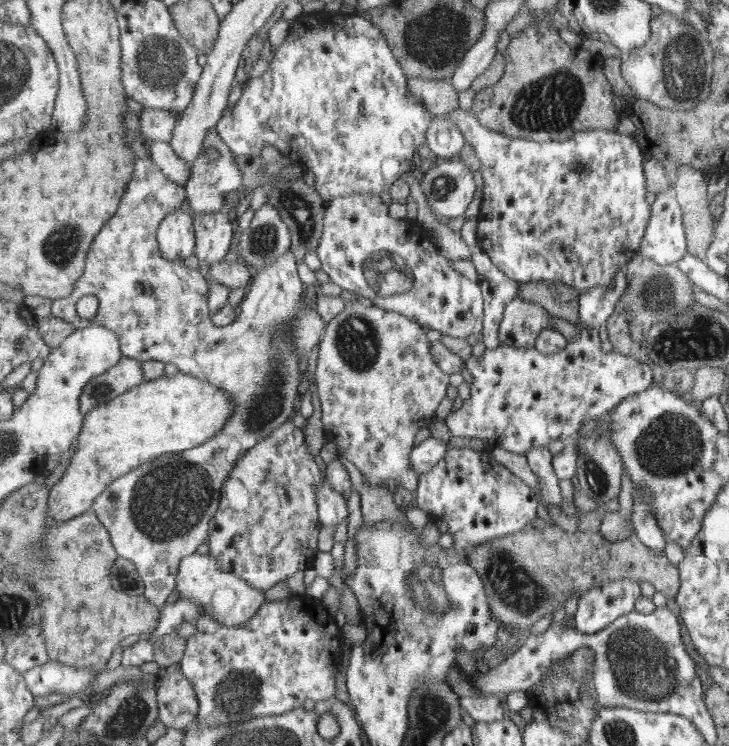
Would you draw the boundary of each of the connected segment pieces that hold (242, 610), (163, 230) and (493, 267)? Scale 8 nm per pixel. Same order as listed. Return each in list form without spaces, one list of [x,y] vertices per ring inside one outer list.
[[[193,554],[187,556],[180,566],[178,575],[178,599],[193,601],[201,605],[201,614],[214,616],[221,624],[227,626],[243,626],[249,622],[257,611],[265,605],[265,592],[257,588],[251,588],[248,580],[241,579],[239,575],[223,572],[211,554]]]
[[[186,206],[162,220],[158,241],[163,256],[177,260],[194,255],[197,248],[196,217]]]
[[[478,243],[472,251],[472,262],[486,301],[486,330],[483,331],[483,340],[487,349],[494,349],[503,344],[500,335],[504,310],[508,302],[517,298],[519,282],[509,278]]]

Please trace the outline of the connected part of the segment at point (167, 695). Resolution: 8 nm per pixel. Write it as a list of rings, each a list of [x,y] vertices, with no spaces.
[[[179,669],[158,677],[160,716],[165,726],[185,730],[196,722],[200,700],[194,684]]]

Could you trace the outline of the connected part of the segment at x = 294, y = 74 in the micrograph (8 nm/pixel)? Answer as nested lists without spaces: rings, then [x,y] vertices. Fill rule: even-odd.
[[[329,12],[303,14],[292,22],[287,40],[281,46],[274,48],[270,56],[269,70],[263,76],[249,80],[248,85],[244,86],[240,100],[224,112],[224,117],[217,124],[217,130],[221,138],[229,145],[235,155],[244,157],[260,156],[263,148],[273,146],[279,153],[291,160],[293,164],[302,165],[310,170],[315,176],[315,188],[328,202],[338,197],[351,197],[353,195],[373,195],[381,196],[388,192],[389,188],[401,179],[405,172],[413,169],[415,154],[421,150],[421,146],[427,142],[427,130],[433,122],[434,115],[423,106],[423,101],[417,99],[407,88],[408,77],[403,74],[397,58],[391,52],[391,46],[381,28],[379,28],[367,15],[352,14],[346,18],[330,16]]]

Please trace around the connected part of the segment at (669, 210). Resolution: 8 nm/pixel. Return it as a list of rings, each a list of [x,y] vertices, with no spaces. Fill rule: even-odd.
[[[663,192],[653,204],[653,220],[647,227],[641,254],[653,260],[679,260],[687,254],[687,236],[683,228],[681,206],[675,194]]]

